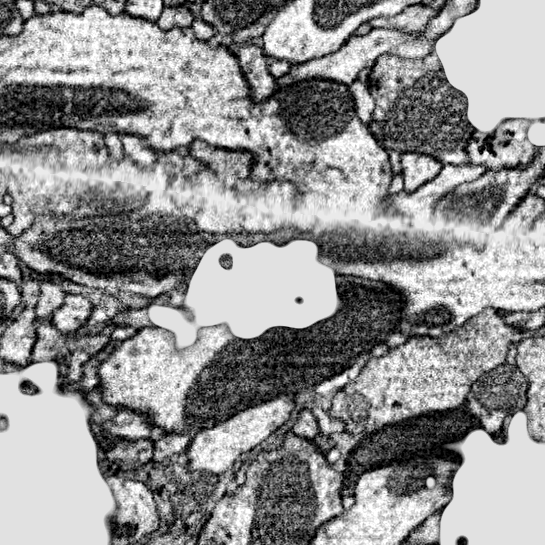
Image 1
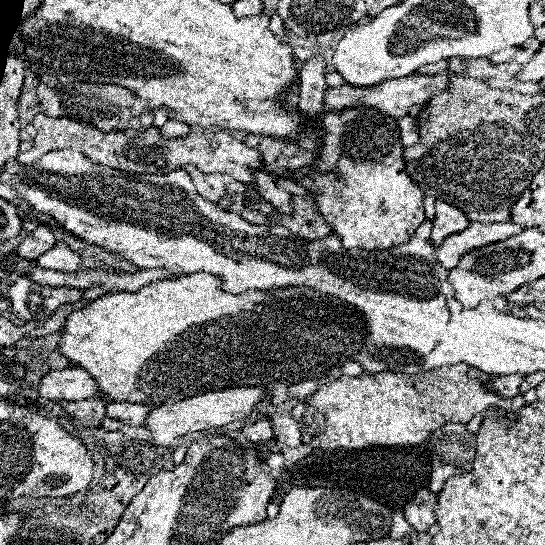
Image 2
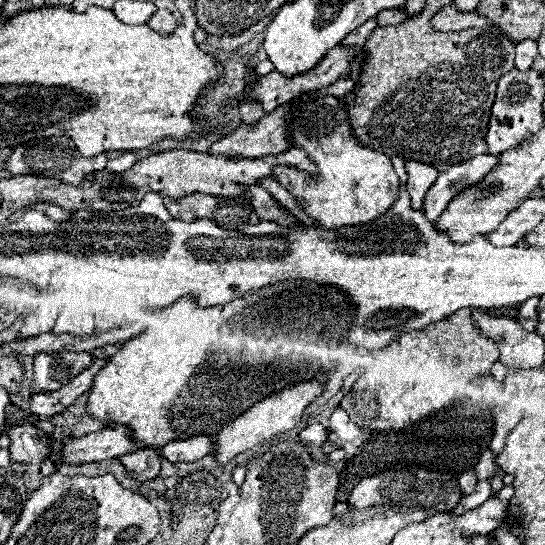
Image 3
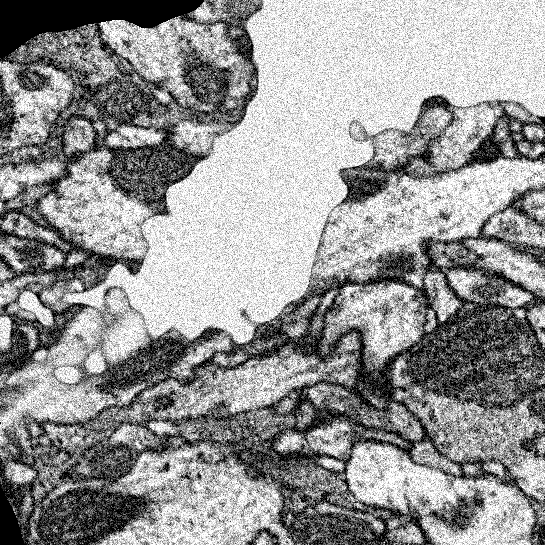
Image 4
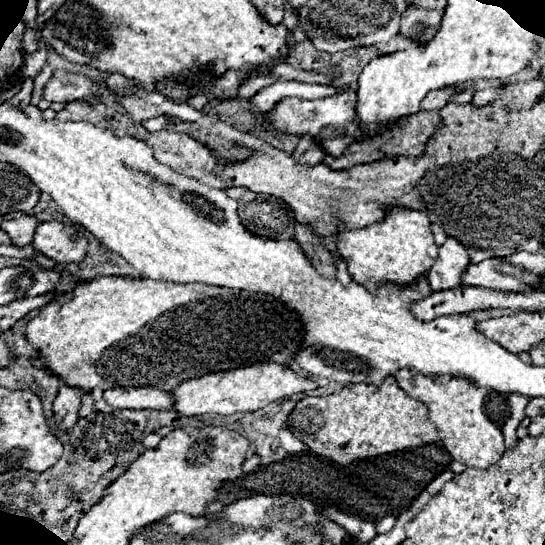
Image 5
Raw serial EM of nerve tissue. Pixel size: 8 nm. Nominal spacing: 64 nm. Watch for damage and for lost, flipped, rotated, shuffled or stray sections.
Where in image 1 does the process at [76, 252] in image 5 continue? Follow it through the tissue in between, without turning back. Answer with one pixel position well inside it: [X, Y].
[76, 310]

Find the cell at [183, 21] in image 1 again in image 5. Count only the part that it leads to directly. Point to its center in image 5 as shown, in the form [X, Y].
[271, 6]

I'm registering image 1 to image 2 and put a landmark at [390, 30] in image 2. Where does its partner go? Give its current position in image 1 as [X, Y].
[313, 6]

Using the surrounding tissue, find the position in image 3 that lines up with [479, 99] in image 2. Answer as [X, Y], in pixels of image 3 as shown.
[415, 47]

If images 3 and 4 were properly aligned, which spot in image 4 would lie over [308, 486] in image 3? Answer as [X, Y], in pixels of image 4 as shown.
[225, 61]

